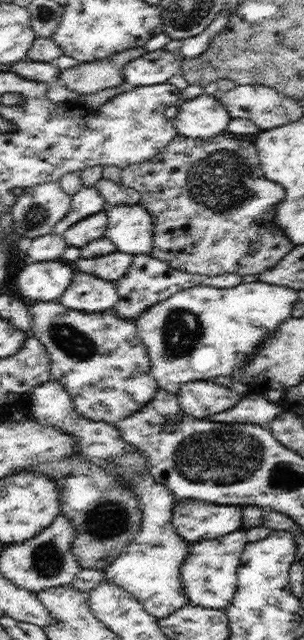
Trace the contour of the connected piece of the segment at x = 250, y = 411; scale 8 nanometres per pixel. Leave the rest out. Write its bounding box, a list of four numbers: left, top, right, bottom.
[211,392,281,426]

